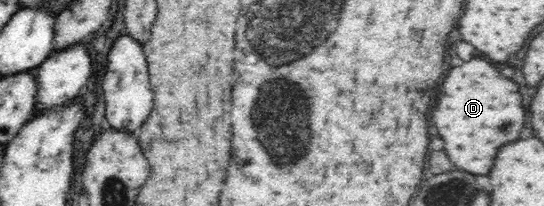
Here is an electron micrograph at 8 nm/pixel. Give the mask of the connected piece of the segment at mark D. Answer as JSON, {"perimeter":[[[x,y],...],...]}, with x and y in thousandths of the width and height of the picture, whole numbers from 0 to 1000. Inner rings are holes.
{"perimeter":[[[868,286],[846,325],[831,325],[809,413],[801,519],[794,529],[794,587],[820,694],[824,762],[842,820],[871,850],[901,840],[915,723],[956,665],[963,578],[967,539],[952,413],[923,374],[890,286]]]}

